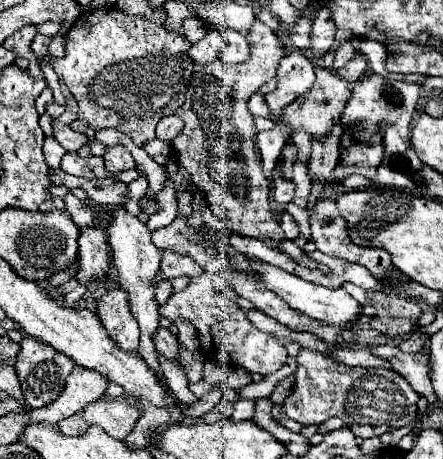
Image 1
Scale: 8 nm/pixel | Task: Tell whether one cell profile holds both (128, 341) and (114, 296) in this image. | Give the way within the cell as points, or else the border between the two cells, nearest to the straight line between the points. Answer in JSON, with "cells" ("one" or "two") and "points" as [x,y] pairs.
{"cells":"one","points":[[130,340]]}

